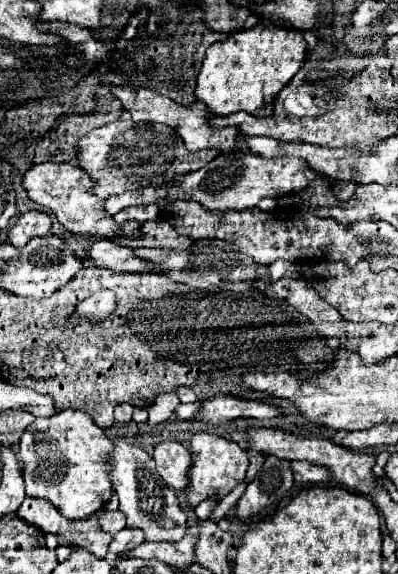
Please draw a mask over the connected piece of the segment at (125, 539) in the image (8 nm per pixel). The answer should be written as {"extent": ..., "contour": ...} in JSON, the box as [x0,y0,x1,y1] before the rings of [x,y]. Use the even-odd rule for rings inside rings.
{"extent":[110,527,146,555],"contour":[[[126,527],[126,529],[122,529],[122,531],[118,531],[118,533],[114,535],[114,539],[112,539],[112,543],[110,543],[110,551],[116,553],[116,555],[120,555],[122,551],[134,549],[134,547],[138,547],[138,545],[144,543],[144,541],[146,541],[146,539],[144,539],[144,531]]]}

